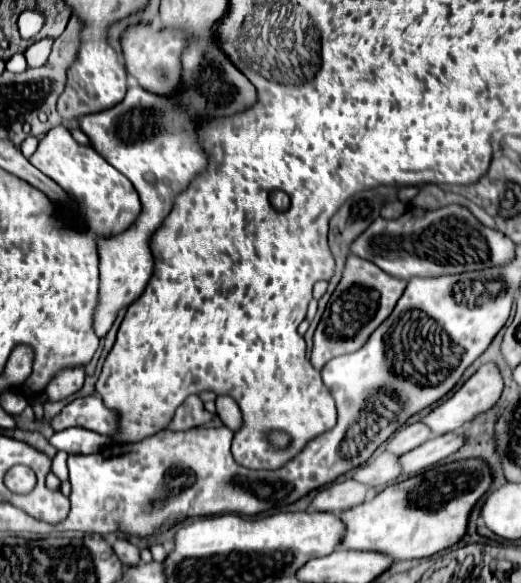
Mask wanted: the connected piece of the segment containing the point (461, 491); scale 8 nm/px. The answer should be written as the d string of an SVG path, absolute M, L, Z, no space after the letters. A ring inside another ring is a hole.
M467 459L437 465L407 481L389 485L371 501L365 501L343 515L347 531L343 547L357 551L381 551L395 561L425 559L453 547L467 533L467 523L477 501L489 491L493 473L487 461Z

